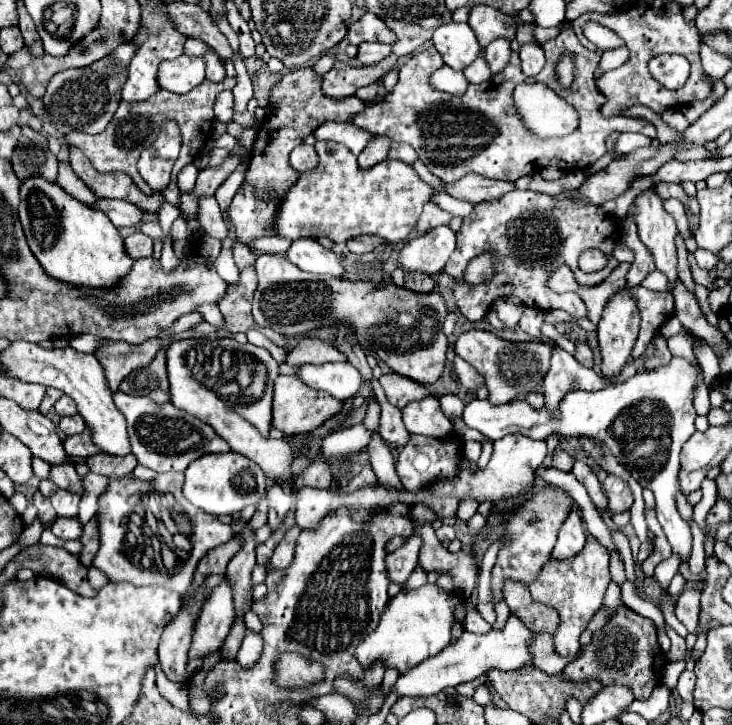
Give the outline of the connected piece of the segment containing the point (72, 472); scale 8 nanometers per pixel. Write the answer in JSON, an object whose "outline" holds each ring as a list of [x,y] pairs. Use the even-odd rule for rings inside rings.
{"outline":[[[70,463],[52,467],[52,471],[50,471],[50,481],[52,481],[54,485],[58,485],[60,489],[68,489],[68,491],[76,491],[76,495],[84,495],[82,477],[76,473],[76,469],[74,469]]]}

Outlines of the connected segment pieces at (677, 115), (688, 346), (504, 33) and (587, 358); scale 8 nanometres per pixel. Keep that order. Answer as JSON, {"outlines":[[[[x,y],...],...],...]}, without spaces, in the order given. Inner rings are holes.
{"outlines":[[[[668,109],[668,111],[664,111],[660,117],[664,117],[664,123],[668,123],[674,131],[684,131],[684,129],[688,127],[686,117],[684,117],[682,111],[678,111],[678,109]]],[[[678,333],[678,335],[670,337],[670,339],[667,340],[667,345],[670,353],[672,353],[674,357],[682,357],[682,359],[690,361],[692,365],[698,365],[696,355],[694,355],[694,351],[692,351],[692,339],[686,337],[684,333]]],[[[476,5],[470,9],[468,25],[476,33],[476,39],[482,47],[492,43],[498,37],[512,39],[516,35],[514,27],[514,17],[504,15],[502,11],[488,7],[488,5]]],[[[578,343],[576,345],[576,361],[580,361],[582,365],[586,365],[586,367],[592,367],[592,351],[590,351],[590,347],[586,345],[586,343]]]]}

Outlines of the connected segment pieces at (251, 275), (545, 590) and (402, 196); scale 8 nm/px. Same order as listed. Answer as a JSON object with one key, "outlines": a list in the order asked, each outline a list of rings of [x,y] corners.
{"outlines":[[[[246,269],[240,273],[240,281],[238,285],[230,285],[228,287],[228,293],[226,297],[218,303],[222,315],[224,315],[224,331],[230,331],[230,333],[246,333],[248,329],[254,329],[258,327],[252,319],[252,297],[254,297],[254,291],[256,291],[256,273],[254,269]]],[[[588,533],[586,545],[578,555],[564,561],[552,557],[540,569],[540,575],[536,575],[536,579],[528,585],[532,601],[552,605],[560,615],[560,627],[553,635],[553,642],[556,653],[564,659],[574,659],[578,655],[578,637],[586,629],[586,623],[592,619],[592,615],[602,607],[602,597],[610,583],[608,559],[608,549],[602,543],[598,543],[594,535]]],[[[316,141],[320,163],[316,169],[300,173],[298,181],[282,197],[272,231],[284,239],[330,239],[344,243],[358,235],[378,235],[386,243],[406,241],[432,189],[414,173],[412,165],[386,159],[374,167],[362,169],[356,155],[336,141]]]]}

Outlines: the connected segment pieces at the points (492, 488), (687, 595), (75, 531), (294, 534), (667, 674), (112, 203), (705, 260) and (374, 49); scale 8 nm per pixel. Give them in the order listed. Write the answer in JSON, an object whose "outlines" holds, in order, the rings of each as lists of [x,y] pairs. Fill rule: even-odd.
{"outlines":[[[[508,435],[504,439],[494,441],[494,453],[486,469],[476,469],[472,471],[468,467],[468,461],[462,461],[456,473],[456,479],[450,483],[440,483],[436,487],[438,495],[452,495],[452,497],[462,497],[464,493],[470,493],[472,499],[478,503],[484,501],[500,501],[510,495],[524,495],[530,491],[534,483],[534,469],[546,459],[548,449],[546,441],[536,441],[528,439],[526,435]]],[[[684,589],[676,601],[676,617],[688,627],[690,633],[697,632],[698,611],[700,611],[700,591]]],[[[58,517],[52,525],[52,533],[64,541],[68,539],[80,539],[80,535],[84,533],[82,531],[84,525],[80,523],[78,517]]],[[[295,526],[288,530],[286,537],[276,545],[274,555],[272,555],[272,559],[270,559],[270,567],[280,569],[280,567],[288,567],[288,565],[290,565],[290,561],[292,561],[292,557],[294,557],[295,546],[299,536],[298,530],[299,529],[295,529]]],[[[678,661],[678,663],[668,663],[666,665],[666,671],[664,671],[664,677],[662,677],[662,683],[674,691],[676,689],[676,681],[680,677],[680,673],[686,669],[686,663],[684,661]]],[[[100,199],[94,207],[104,211],[116,227],[140,227],[146,215],[146,211],[136,207],[134,203],[124,203],[116,199]]],[[[696,249],[696,261],[702,269],[710,269],[716,265],[716,257],[710,253],[710,251],[704,251],[704,249]]],[[[362,43],[358,45],[358,55],[356,61],[362,65],[374,65],[380,59],[384,59],[390,53],[390,45],[384,43]]]]}

